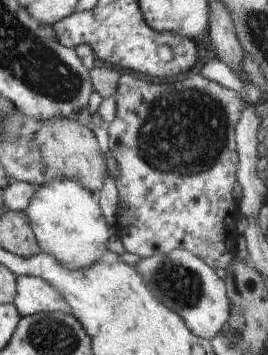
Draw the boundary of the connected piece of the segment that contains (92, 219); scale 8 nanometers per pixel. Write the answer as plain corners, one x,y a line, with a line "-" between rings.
54,179
40,185
25,212
40,251
53,255
53,259
57,259
57,263
69,268
69,271
89,269
108,250
106,245
112,233
103,217
97,194
76,181

